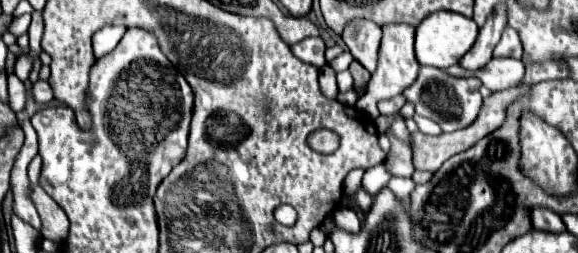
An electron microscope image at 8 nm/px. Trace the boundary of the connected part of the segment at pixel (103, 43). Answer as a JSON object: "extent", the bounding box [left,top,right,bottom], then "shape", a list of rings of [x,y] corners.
{"extent":[91,26,127,58],"shape":[[[107,26],[107,28],[97,30],[97,34],[93,34],[93,40],[91,40],[93,42],[93,54],[97,58],[109,54],[119,44],[125,30],[127,28],[123,28],[123,26]]]}

